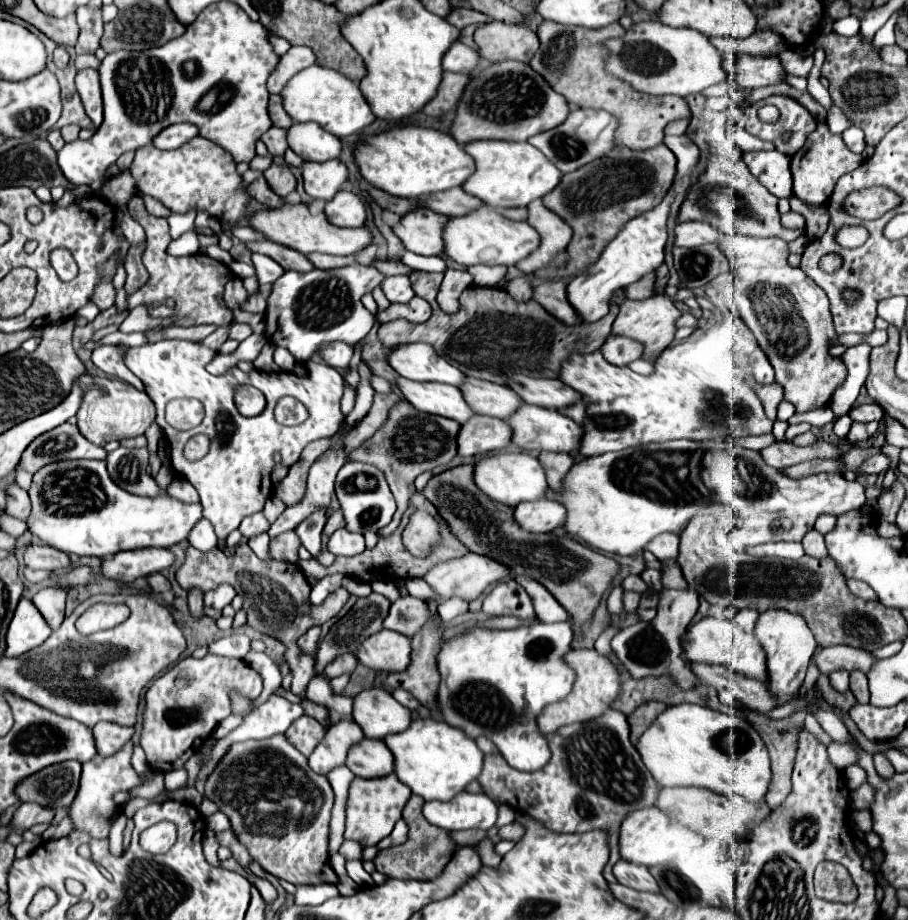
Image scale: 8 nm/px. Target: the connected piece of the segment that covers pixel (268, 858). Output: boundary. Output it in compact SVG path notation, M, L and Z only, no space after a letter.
M274 736L266 740L250 740L240 742L226 754L226 762L210 774L206 780L206 798L218 804L220 812L224 812L238 840L248 848L250 856L262 864L272 876L282 878L292 884L336 884L338 876L330 866L330 810L334 804L334 794L326 776L314 774L308 766L308 758L300 754L294 746L286 742L286 738Z

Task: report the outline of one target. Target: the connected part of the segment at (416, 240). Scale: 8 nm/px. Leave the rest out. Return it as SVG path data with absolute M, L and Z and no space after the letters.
M418 208L402 216L394 226L396 236L404 242L406 250L422 256L440 256L444 252L444 228L450 216Z

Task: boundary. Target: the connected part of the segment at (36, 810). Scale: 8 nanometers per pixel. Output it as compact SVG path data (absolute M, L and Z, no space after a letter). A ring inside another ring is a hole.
M26 802L26 804L20 804L18 810L14 812L10 830L24 832L24 830L30 830L36 824L46 824L52 818L54 818L54 810L46 810L44 806L34 806L34 804Z

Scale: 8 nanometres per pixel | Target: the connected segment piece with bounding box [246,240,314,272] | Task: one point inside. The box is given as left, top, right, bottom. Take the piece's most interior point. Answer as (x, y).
(289, 259)

